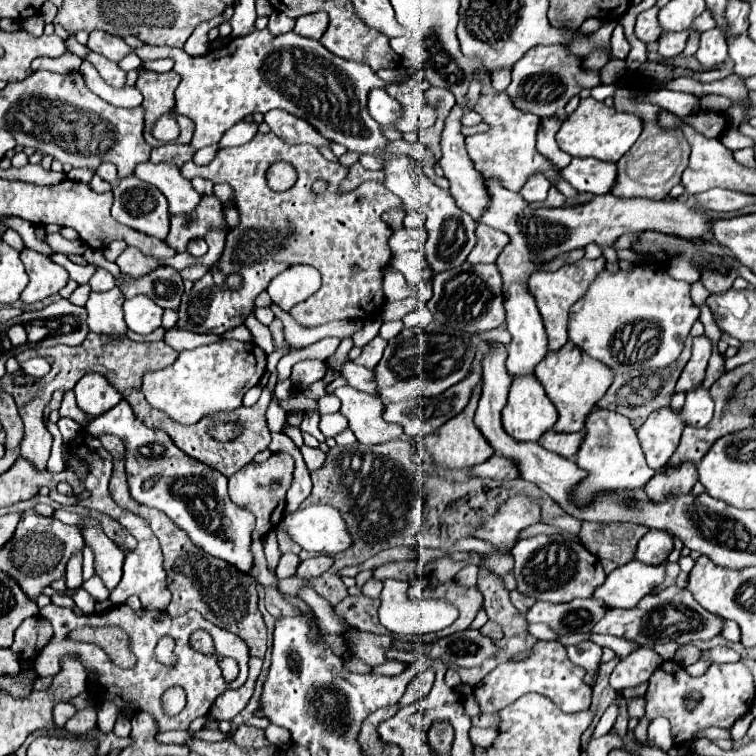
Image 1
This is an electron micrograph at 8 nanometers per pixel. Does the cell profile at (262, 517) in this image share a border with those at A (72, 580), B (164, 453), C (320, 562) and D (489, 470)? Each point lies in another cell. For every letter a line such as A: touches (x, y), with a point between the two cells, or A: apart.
A: apart
B: touches (243, 507)
C: apart
D: apart

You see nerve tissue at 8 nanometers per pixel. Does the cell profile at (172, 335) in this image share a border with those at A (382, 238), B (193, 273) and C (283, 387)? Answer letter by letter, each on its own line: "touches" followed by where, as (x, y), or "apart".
A: touches (197, 332)
B: apart
C: apart

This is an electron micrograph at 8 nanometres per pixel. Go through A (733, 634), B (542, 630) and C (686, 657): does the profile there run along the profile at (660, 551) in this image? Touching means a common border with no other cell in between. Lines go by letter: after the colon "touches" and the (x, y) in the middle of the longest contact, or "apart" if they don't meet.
A: apart
B: apart
C: apart

